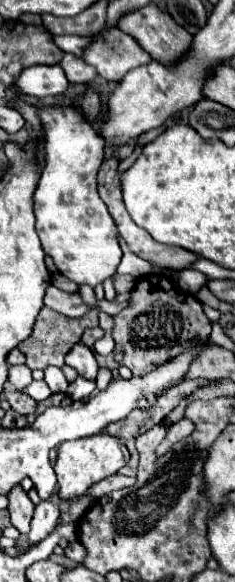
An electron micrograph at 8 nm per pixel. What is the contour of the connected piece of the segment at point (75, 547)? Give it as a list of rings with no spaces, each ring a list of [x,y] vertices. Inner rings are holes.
[[[68,542],[68,546],[64,548],[64,554],[70,558],[70,560],[74,560],[74,562],[82,562],[84,560],[84,556],[86,556],[86,550],[84,550],[84,546],[80,544],[80,542]]]

